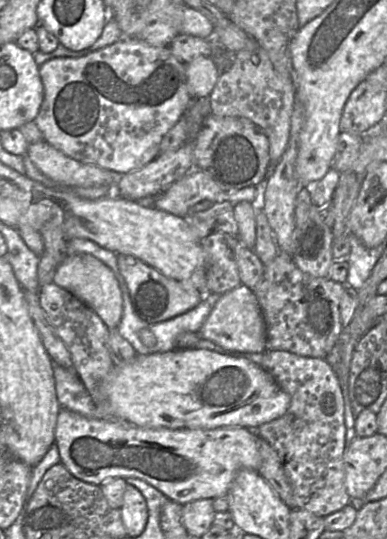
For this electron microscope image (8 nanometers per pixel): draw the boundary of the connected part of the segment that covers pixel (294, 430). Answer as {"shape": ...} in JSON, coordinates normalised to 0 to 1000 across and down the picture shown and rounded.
{"shape":[[[687,647],[667,677],[749,735],[747,755],[731,772],[682,785],[654,800],[713,837],[752,896],[765,944],[824,959],[842,959],[881,946],[904,933],[907,924],[891,904],[886,844],[894,833],[894,790],[889,744],[868,692],[840,664],[786,662],[731,649]]]}

